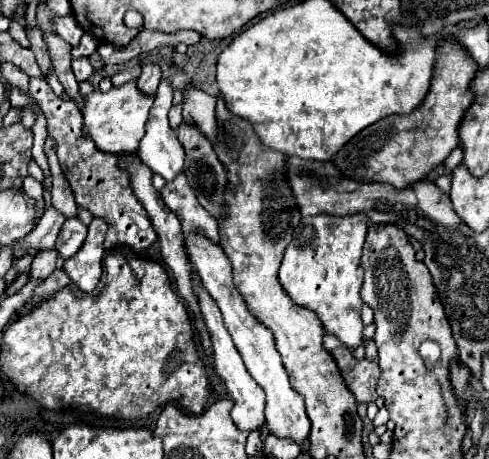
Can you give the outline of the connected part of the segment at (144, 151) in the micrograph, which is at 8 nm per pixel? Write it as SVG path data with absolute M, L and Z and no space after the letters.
M162 79L156 91L156 99L150 111L150 121L146 125L146 135L140 141L138 147L138 157L158 175L162 175L166 181L176 179L176 175L180 175L184 171L184 147L180 145L176 131L168 125L168 111L172 107L172 83L168 79Z

